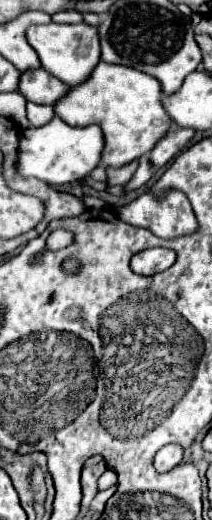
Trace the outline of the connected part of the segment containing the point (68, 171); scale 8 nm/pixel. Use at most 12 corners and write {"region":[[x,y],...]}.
{"region":[[53,116],[21,130],[19,172],[51,186],[85,178],[101,160],[99,126]]}

